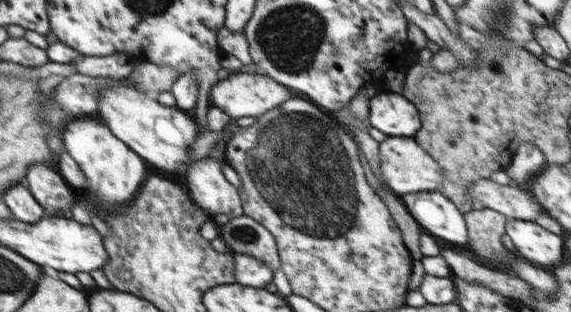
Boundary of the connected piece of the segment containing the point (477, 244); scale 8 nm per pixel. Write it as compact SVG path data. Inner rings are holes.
M488 207L472 210L464 213L463 216L472 250L493 263L510 264L512 252L502 243L502 235L505 234L505 223L508 218Z

